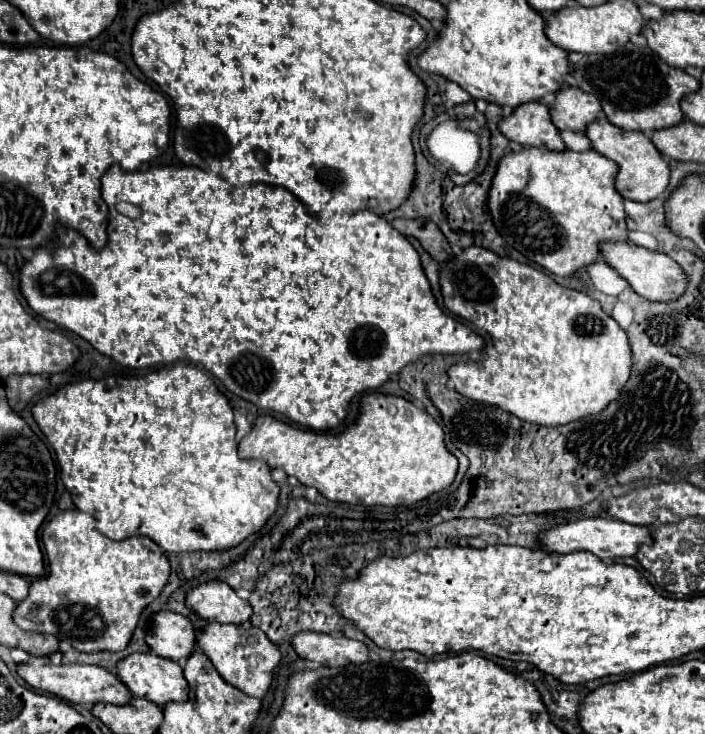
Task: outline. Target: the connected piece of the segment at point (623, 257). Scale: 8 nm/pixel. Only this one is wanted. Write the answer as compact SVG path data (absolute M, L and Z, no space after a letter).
M601 242L599 252L601 252L601 258L615 272L619 272L639 296L643 296L647 300L667 302L667 300L673 300L685 292L687 278L685 278L683 270L663 252L647 250L637 244L629 244L629 242Z

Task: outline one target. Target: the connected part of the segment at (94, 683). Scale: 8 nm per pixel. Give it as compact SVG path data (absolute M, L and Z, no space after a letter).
M31 658L17 666L17 674L35 690L43 690L49 694L59 696L61 700L73 704L95 704L95 702L109 702L109 704L123 704L131 698L125 684L111 672L101 666L87 666L87 664L55 664L43 658Z

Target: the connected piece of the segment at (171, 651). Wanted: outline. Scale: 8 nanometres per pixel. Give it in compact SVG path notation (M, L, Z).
M161 610L153 614L145 642L157 656L181 664L195 648L195 630L189 618L171 610Z

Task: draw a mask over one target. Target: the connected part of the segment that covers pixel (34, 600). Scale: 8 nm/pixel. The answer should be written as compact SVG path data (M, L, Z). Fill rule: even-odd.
M81 510L57 512L41 530L41 542L47 554L49 572L31 582L29 596L13 610L13 622L23 630L53 634L69 642L79 652L111 650L119 652L129 644L143 608L153 602L169 578L169 560L165 552L145 536L129 536L125 540L109 540L95 528L95 518Z

